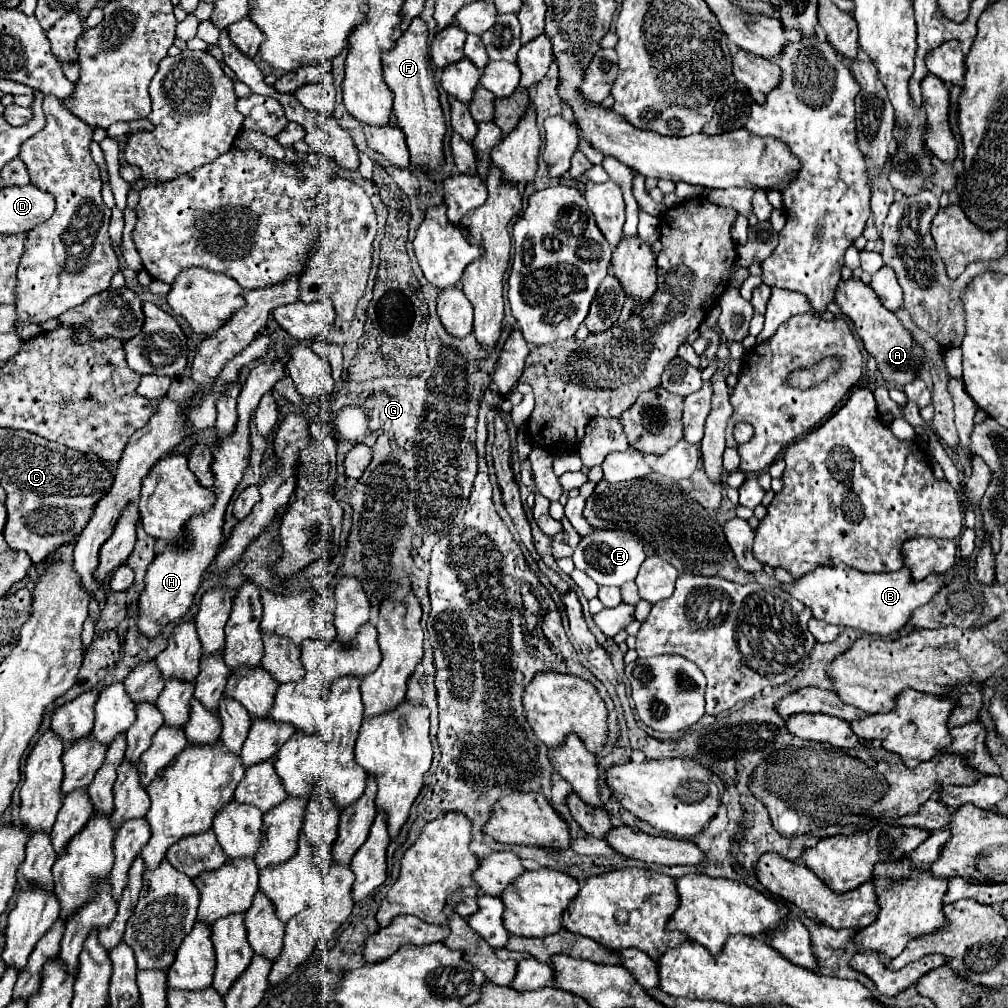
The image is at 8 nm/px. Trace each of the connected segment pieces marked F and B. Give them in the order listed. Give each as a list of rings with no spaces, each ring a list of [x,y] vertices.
[[[415,18],[409,30],[395,42],[391,52],[383,54],[383,76],[391,92],[395,94],[395,122],[407,138],[411,152],[411,164],[421,166],[429,176],[435,168],[445,164],[443,140],[445,140],[445,116],[439,102],[439,92],[433,80],[431,58],[429,58],[429,30],[421,18]]]
[[[849,566],[817,568],[807,576],[795,580],[795,584],[785,584],[783,588],[791,592],[797,600],[813,610],[813,616],[835,626],[859,628],[869,634],[891,636],[899,632],[909,620],[915,608],[931,602],[931,598],[947,584],[945,574],[933,572],[923,580],[913,580],[909,568],[901,568],[889,574],[865,574]]]

